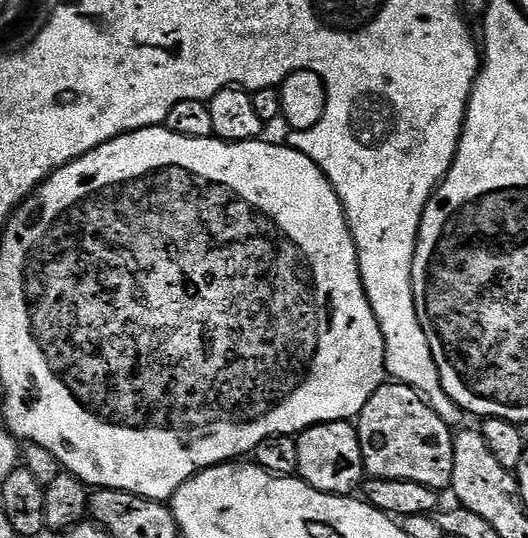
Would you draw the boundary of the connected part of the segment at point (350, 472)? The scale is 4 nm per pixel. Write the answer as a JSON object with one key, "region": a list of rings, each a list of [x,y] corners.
{"region":[[[332,421],[322,425],[312,425],[311,428],[299,434],[297,446],[299,447],[297,473],[301,480],[318,489],[320,493],[334,493],[340,497],[353,495],[366,480],[365,460],[356,424],[347,421]]]}

